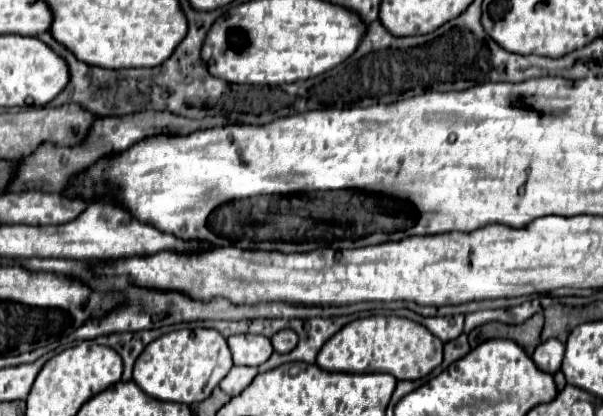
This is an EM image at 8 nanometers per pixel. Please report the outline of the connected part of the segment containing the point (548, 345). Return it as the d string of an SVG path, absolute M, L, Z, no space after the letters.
M548 339L540 343L532 355L536 367L546 373L556 373L560 369L562 357L564 357L564 345L558 339Z

